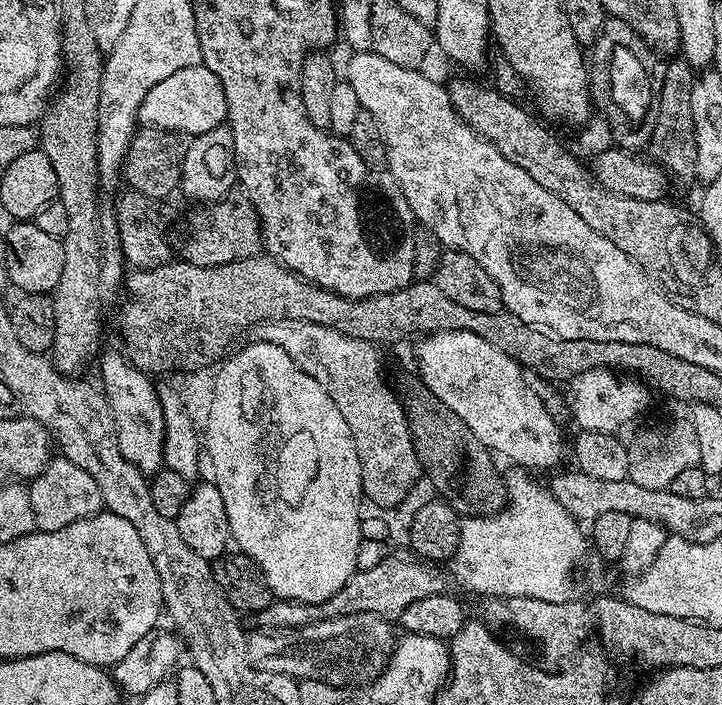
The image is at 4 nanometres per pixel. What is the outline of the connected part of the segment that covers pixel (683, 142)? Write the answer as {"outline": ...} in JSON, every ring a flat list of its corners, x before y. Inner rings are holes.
{"outline":[[669,60,672,61,664,64,662,94,658,98,658,118,654,122,652,138,646,148,647,151,652,151,651,159,662,167,673,181,681,180,682,183,688,184,694,180,698,166,698,142,694,142,694,113,690,110,690,94,694,94,697,73,688,60]]}

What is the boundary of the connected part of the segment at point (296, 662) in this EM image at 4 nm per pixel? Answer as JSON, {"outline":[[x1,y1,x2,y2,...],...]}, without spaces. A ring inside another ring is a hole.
{"outline":[[367,612,314,622,294,630,256,630,248,637,248,661,260,672,290,676,297,682,322,680,335,688,363,686,384,672,394,647,392,628,389,621]]}

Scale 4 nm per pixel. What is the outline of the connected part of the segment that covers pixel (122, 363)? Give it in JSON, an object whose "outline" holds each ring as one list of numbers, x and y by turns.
{"outline":[[105,351,98,360,101,380,99,383,102,385,105,398,110,402,110,410,114,414,114,422,118,430,118,446,122,446,122,454,126,458,126,462,130,462,145,476,152,478,165,467,164,431,166,422,164,421,164,407,160,401,160,392,152,385,153,377,141,368,137,368,123,351,107,352]]}

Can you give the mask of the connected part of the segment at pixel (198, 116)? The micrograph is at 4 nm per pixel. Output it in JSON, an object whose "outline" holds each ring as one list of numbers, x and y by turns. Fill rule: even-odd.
{"outline":[[203,63,174,70,170,78,162,78,162,82,158,82,158,86,154,86,146,94,139,114,139,119,143,123,145,120,148,123,145,125,153,129,162,132,183,132,189,138,221,127,227,118,228,107,222,82,218,82,214,70,205,68]]}

